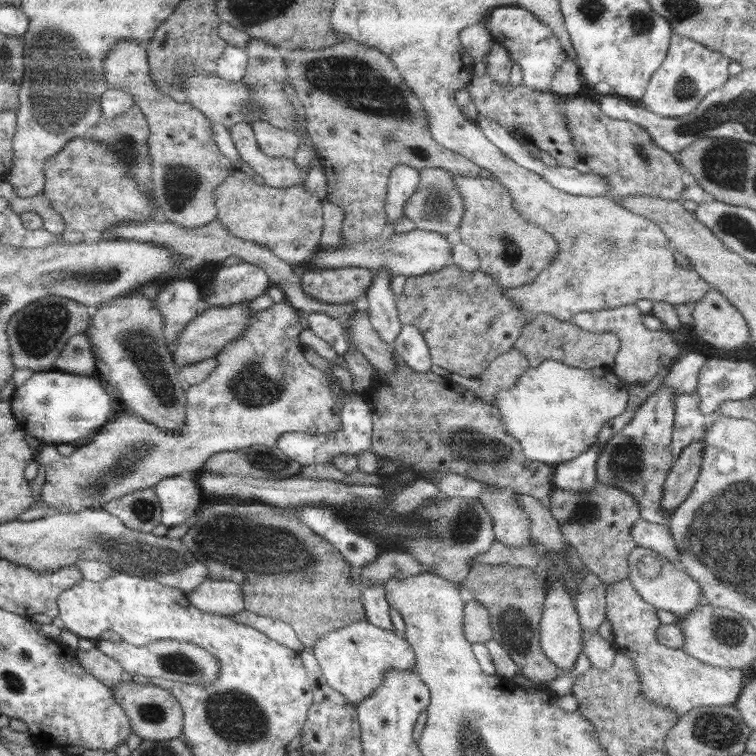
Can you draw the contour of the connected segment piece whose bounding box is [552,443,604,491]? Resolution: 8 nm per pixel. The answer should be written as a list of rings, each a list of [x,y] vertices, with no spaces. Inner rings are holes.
[[[604,443],[592,445],[586,452],[572,460],[560,463],[552,476],[553,487],[568,491],[588,491],[594,487],[596,480],[596,460]]]

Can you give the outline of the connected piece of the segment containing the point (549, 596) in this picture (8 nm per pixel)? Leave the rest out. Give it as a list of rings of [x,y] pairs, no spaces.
[[[562,577],[554,579],[550,591],[545,593],[544,610],[540,619],[540,644],[546,656],[559,670],[572,670],[578,654],[582,651],[581,628],[578,627],[577,610],[566,581]]]

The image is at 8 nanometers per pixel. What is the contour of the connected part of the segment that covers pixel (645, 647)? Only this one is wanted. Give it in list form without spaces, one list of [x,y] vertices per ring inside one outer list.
[[[630,576],[607,585],[606,612],[612,624],[616,651],[632,657],[645,698],[655,706],[671,708],[679,716],[702,706],[734,706],[744,684],[748,682],[746,672],[712,666],[690,656],[684,649],[662,645],[656,638],[656,632],[661,625],[656,614],[657,608],[642,599],[634,589]]]

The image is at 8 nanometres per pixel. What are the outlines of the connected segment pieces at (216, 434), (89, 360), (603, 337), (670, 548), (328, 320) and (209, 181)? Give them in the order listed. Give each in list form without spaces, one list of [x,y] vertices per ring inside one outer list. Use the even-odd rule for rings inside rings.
[[[286,300],[256,312],[256,316],[250,320],[247,332],[239,340],[226,344],[215,356],[218,365],[210,375],[204,381],[190,385],[185,391],[186,419],[176,433],[141,420],[137,415],[123,409],[116,419],[100,428],[92,441],[77,447],[70,456],[60,455],[54,444],[42,447],[38,456],[40,466],[44,466],[46,471],[41,491],[44,504],[52,513],[102,509],[106,502],[118,500],[140,489],[153,488],[163,478],[185,473],[195,474],[205,467],[208,457],[214,453],[237,451],[252,445],[276,447],[280,434],[289,432],[328,434],[340,430],[342,419],[340,415],[334,414],[336,398],[330,387],[328,374],[310,365],[304,358],[303,344],[300,342],[303,328],[299,315],[303,316]]]
[[[85,334],[72,336],[66,346],[62,349],[62,354],[54,360],[54,369],[66,371],[75,375],[97,375],[99,365],[92,350],[92,344],[87,340]]]
[[[540,313],[527,324],[513,348],[528,360],[530,367],[538,366],[541,362],[552,359],[579,369],[590,370],[598,367],[610,367],[618,354],[620,342],[614,334],[592,333],[579,328],[571,321],[563,321],[554,315]]]
[[[638,520],[632,530],[630,530],[632,539],[642,548],[650,548],[658,554],[662,554],[664,558],[668,558],[678,570],[683,570],[680,562],[680,551],[676,547],[676,541],[672,537],[667,525],[648,522],[647,520]]]
[[[308,313],[308,329],[317,337],[328,342],[338,355],[343,355],[349,348],[345,332],[335,318],[324,313]]]
[[[120,39],[112,45],[110,52],[104,57],[104,80],[108,89],[118,88],[130,94],[140,107],[140,112],[148,122],[148,154],[150,154],[151,190],[156,203],[159,205],[161,219],[174,222],[190,230],[205,226],[217,218],[217,207],[214,199],[216,188],[224,182],[224,179],[233,174],[232,161],[220,151],[212,135],[212,121],[202,112],[196,110],[188,102],[175,101],[166,94],[157,92],[152,78],[150,78],[150,64],[148,64],[148,53],[146,42],[134,41],[134,39]]]

